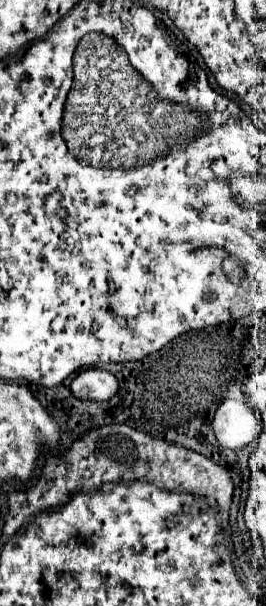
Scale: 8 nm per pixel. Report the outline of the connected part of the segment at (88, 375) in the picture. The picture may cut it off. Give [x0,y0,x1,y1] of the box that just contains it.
[71,369,119,401]

